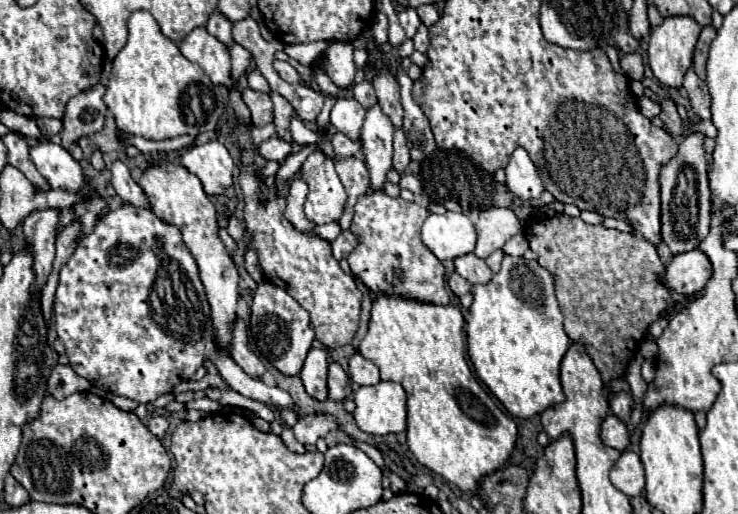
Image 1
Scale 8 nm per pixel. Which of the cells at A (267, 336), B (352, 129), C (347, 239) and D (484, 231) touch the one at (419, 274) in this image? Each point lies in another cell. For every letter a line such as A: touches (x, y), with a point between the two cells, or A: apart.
A: apart
B: apart
C: touches (356, 244)
D: apart

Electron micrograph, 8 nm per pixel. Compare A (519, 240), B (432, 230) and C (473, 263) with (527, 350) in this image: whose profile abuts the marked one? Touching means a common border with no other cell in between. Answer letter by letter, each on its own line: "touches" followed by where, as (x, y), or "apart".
A: touches (514, 256)
B: apart
C: touches (483, 283)

